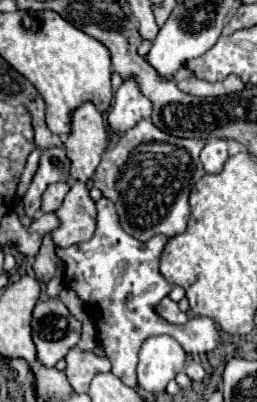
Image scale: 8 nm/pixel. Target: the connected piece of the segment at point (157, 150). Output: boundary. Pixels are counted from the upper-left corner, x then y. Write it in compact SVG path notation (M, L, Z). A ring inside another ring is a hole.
M150 119L138 121L132 129L126 129L120 137L120 141L110 147L104 157L100 167L96 169L94 175L94 187L102 191L106 199L110 199L116 205L116 213L120 217L120 227L136 237L138 241L150 241L154 235L166 235L174 237L184 233L190 217L190 203L188 197L196 185L196 169L202 169L200 165L200 151L206 143L202 139L178 139L172 137L158 127L152 125Z

